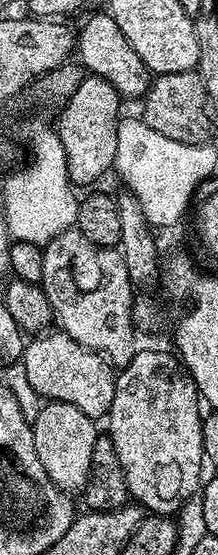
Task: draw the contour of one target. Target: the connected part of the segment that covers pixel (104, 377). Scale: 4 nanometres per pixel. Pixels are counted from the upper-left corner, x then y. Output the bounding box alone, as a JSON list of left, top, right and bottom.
[21,331,116,418]

